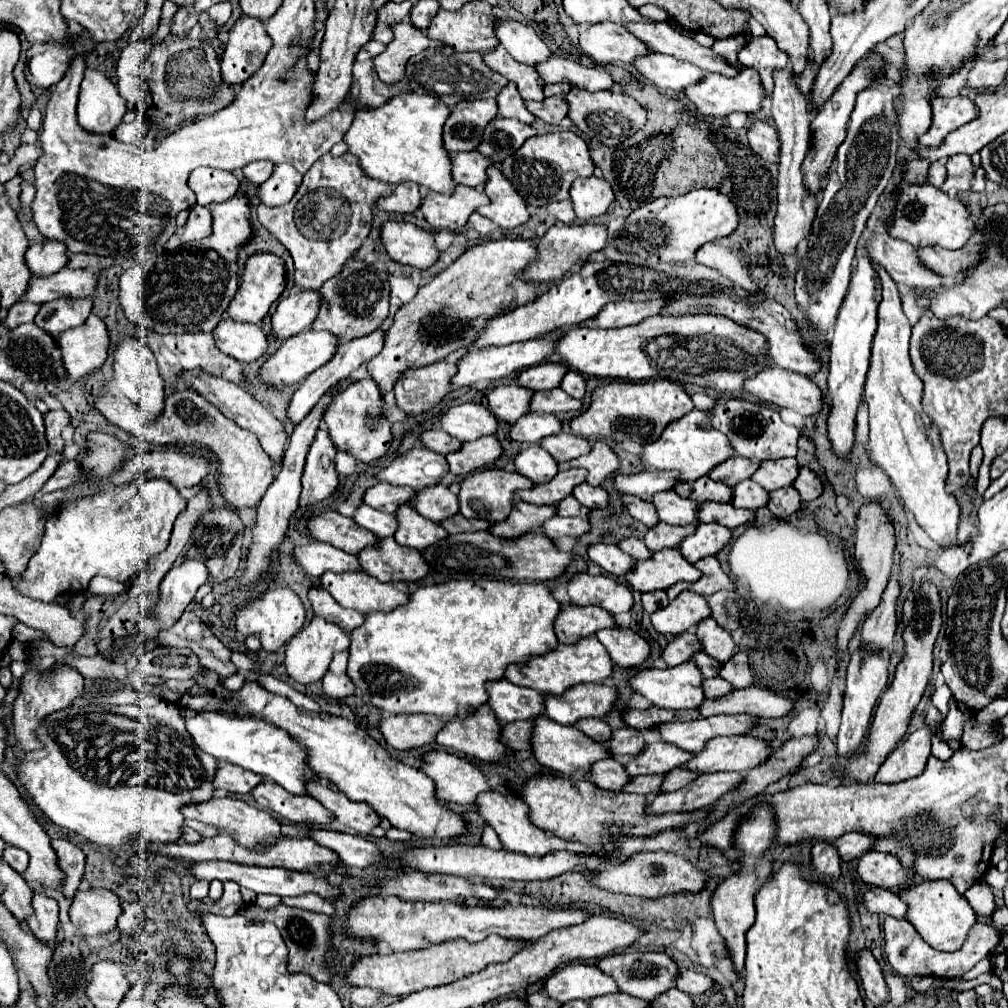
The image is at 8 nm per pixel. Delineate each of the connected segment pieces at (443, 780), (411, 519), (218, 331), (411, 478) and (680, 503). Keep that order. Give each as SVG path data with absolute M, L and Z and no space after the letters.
M429 752L423 760L421 770L437 784L437 798L445 802L471 806L481 792L491 790L483 772L463 758L447 752Z
M409 504L399 506L399 510L395 512L395 518L399 522L395 540L401 546L423 550L423 548L429 548L429 544L435 544L435 540L441 540L443 536L447 536L441 524L433 524L425 516L419 516L419 512L415 512L415 508L411 508Z
M227 318L219 322L213 334L219 350L241 362L255 362L267 352L267 334L257 324L243 324Z
M413 448L407 454L395 458L391 466L377 474L377 478L389 484L411 486L419 490L431 484L441 484L447 472L449 468L443 454L431 452L427 448Z
M673 490L655 494L653 504L657 508L661 522L673 526L687 526L687 524L699 526L699 520L695 520L695 508L699 508L699 504L695 504L693 500L683 500Z

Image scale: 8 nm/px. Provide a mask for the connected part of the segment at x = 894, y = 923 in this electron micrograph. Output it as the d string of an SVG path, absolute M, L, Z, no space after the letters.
M887 916L883 922L883 932L885 932L885 954L891 964L891 968L905 978L913 976L941 976L941 978L953 978L953 976L963 976L969 972L981 958L985 958L989 952L995 950L999 944L999 930L995 930L989 922L979 922L979 926L971 928L971 936L967 936L967 944L959 948L957 952L939 952L933 950L915 930L915 926L907 920L891 918Z

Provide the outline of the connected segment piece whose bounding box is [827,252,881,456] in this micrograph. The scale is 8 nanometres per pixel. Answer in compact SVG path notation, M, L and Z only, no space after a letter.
M859 252L857 264L851 274L849 290L843 300L843 308L839 308L839 316L835 322L835 332L829 344L829 394L831 394L831 412L827 420L829 438L833 450L839 456L849 454L853 440L855 440L855 414L857 406L863 396L865 374L869 370L869 356L871 356L871 342L877 328L877 306L881 300L881 284L877 280L877 272L871 264L869 254Z

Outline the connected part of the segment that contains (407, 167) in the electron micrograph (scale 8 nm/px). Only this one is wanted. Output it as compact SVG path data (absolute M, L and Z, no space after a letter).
M407 92L391 98L385 106L373 110L357 110L351 128L345 134L349 152L359 158L359 166L367 176L387 182L415 182L439 194L451 194L455 180L451 174L451 156L443 148L443 124L451 108L437 96Z

